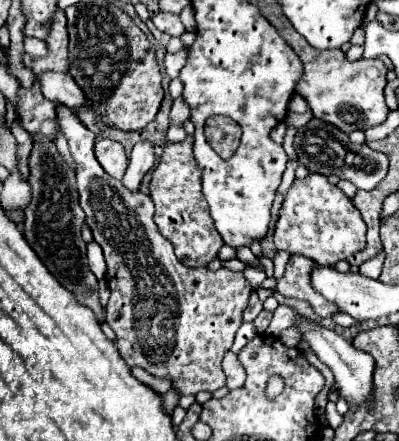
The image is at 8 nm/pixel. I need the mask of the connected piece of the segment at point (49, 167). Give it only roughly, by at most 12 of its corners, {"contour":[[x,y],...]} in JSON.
{"contour":[[34,134],[24,238],[102,322],[76,172]]}

